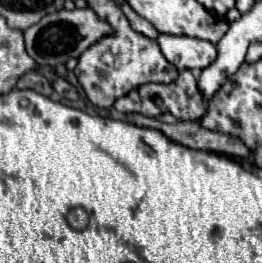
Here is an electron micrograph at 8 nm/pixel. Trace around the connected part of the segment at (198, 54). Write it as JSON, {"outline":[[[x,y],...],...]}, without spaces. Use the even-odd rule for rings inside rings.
{"outline":[[[159,34],[157,38],[161,52],[165,58],[177,68],[177,70],[203,70],[207,68],[215,56],[217,48],[199,38],[189,38],[189,36],[171,36],[171,34]]]}

